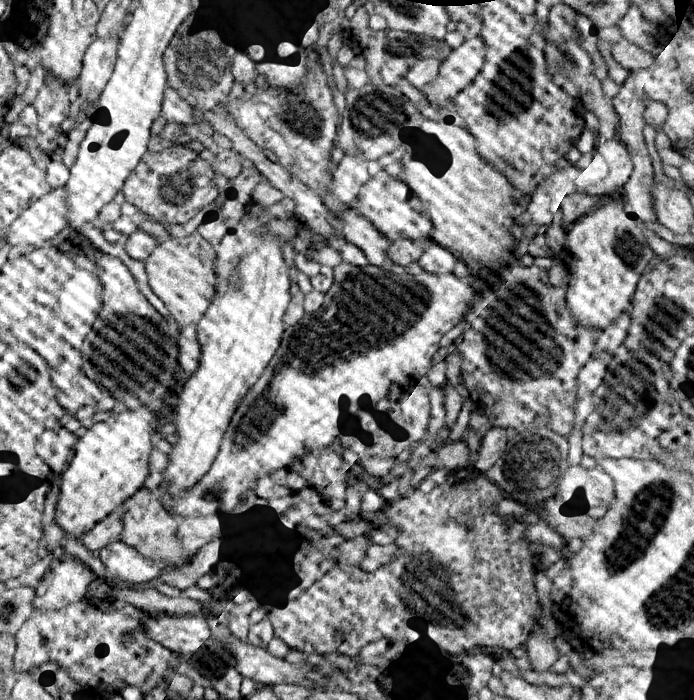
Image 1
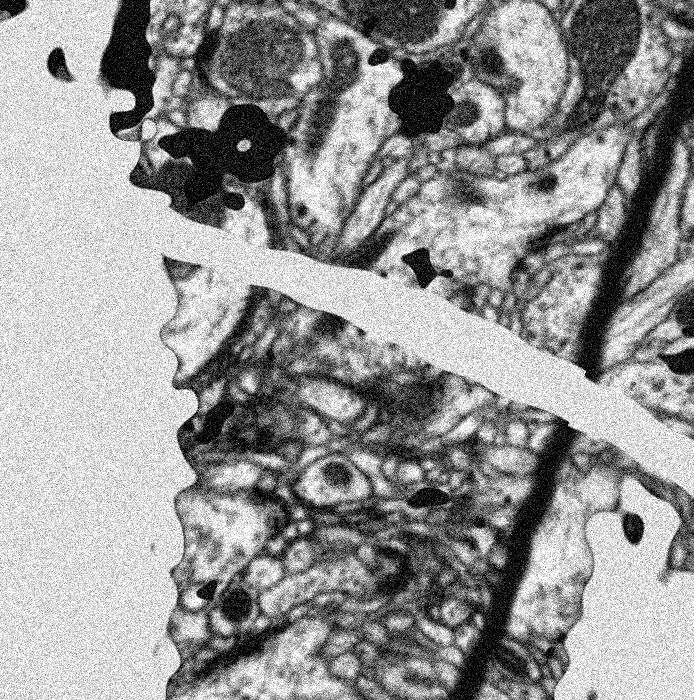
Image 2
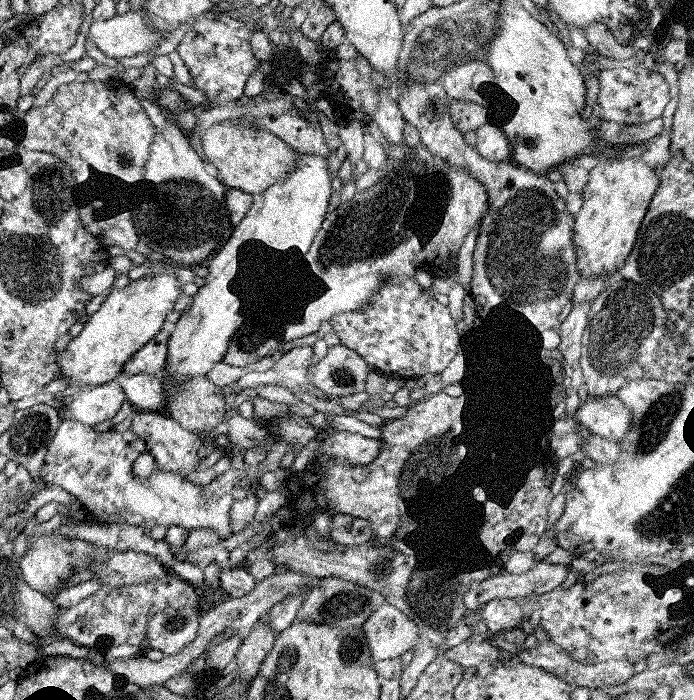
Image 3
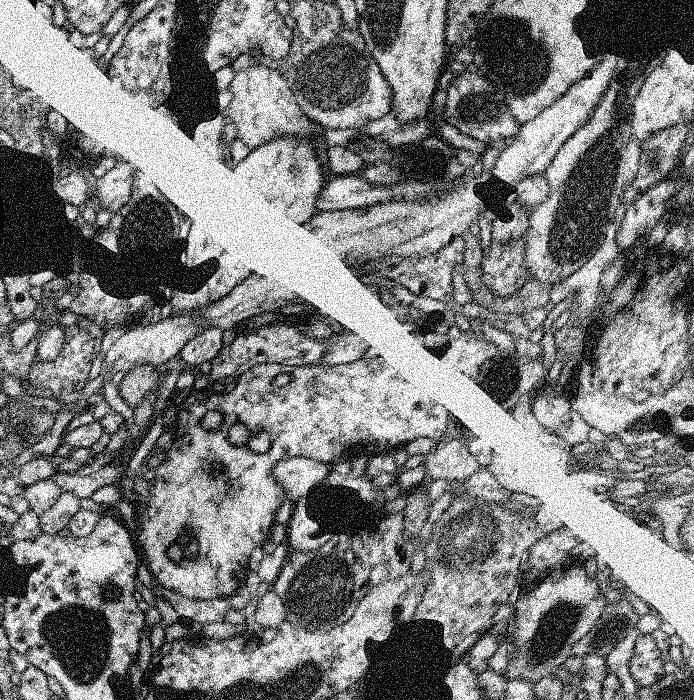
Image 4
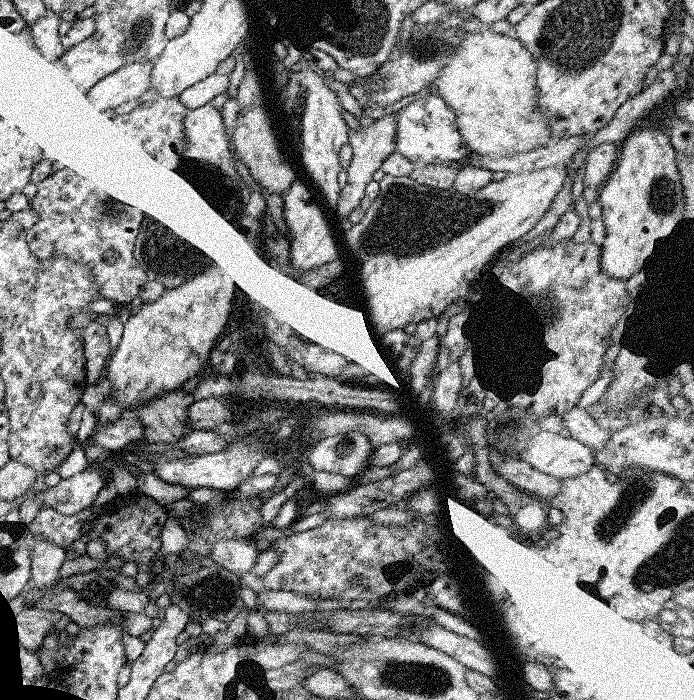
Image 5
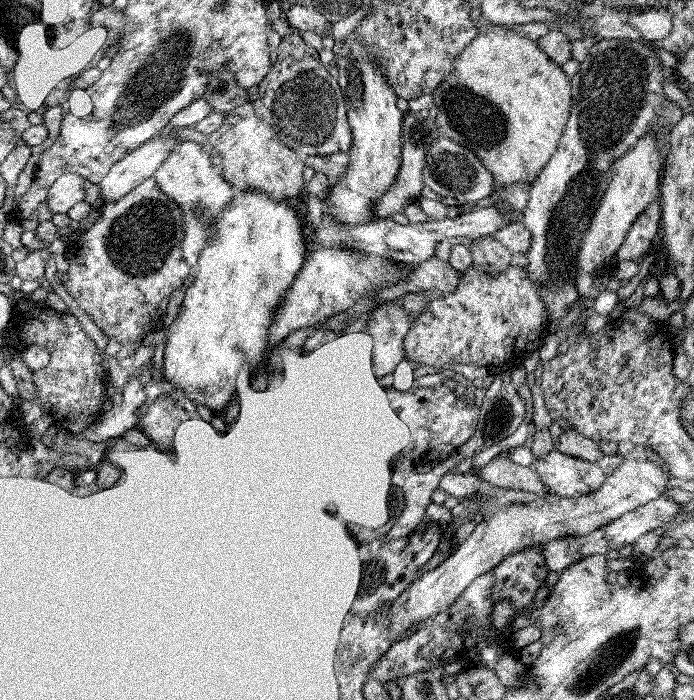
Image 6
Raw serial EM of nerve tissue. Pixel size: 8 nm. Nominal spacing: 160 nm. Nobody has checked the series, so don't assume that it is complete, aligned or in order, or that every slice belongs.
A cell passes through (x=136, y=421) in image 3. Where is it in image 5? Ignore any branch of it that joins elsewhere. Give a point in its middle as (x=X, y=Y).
(x=238, y=556)

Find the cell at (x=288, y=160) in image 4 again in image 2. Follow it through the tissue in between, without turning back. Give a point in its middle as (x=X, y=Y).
(x=183, y=330)

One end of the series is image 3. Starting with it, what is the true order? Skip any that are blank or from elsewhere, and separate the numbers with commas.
3, 1, 5, 2, 6, 4

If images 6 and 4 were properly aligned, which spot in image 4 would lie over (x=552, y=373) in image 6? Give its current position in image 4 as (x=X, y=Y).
(x=558, y=343)

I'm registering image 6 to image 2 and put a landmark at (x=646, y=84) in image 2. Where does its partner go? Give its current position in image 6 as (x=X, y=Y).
(x=662, y=130)

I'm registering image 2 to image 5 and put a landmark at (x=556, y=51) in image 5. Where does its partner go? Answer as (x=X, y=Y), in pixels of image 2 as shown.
(x=589, y=38)

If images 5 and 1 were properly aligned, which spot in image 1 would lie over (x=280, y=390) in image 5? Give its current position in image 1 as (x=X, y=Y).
(x=229, y=482)

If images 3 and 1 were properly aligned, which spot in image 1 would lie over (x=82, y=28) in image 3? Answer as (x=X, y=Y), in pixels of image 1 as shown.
(x=37, y=199)

